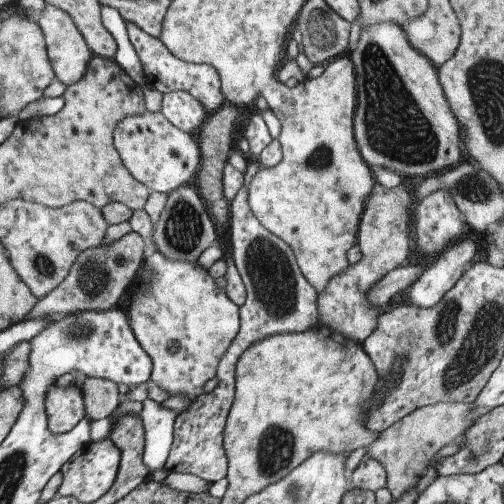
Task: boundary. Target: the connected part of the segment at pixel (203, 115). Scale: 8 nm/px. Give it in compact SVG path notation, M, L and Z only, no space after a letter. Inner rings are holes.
M184 91L164 93L161 113L176 128L194 136L203 122L208 120L208 114L204 107Z

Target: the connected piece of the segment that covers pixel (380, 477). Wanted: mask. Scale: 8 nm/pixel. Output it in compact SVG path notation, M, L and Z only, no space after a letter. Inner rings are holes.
M367 455L356 466L356 469L349 473L349 478L349 490L361 489L362 491L376 492L389 486L389 480L383 464Z

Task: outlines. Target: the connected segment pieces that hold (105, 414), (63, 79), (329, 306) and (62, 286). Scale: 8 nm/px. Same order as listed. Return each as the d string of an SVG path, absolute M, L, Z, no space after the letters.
M86 377L82 382L85 414L90 421L112 417L121 403L118 385L113 380Z
M47 4L44 5L36 21L42 29L47 46L47 55L55 72L55 77L65 87L77 83L84 76L89 60L94 54L88 48L82 33L74 24L72 17L65 10Z
M374 180L368 198L365 200L365 207L359 220L359 231L357 232L357 243L361 248L362 260L350 265L343 273L333 276L327 287L317 295L317 311L320 324L334 330L338 335L345 336L351 341L358 341L362 344L371 332L376 328L379 309L373 307L367 299L369 288L386 276L391 270L407 264L410 254L410 206L412 206L412 196L408 188L403 183L394 188L384 188L378 181Z
M132 230L111 245L104 245L102 242L96 249L86 249L79 254L68 276L50 294L39 299L26 319L116 308L118 302L124 298L126 290L133 286L147 251L143 238Z

